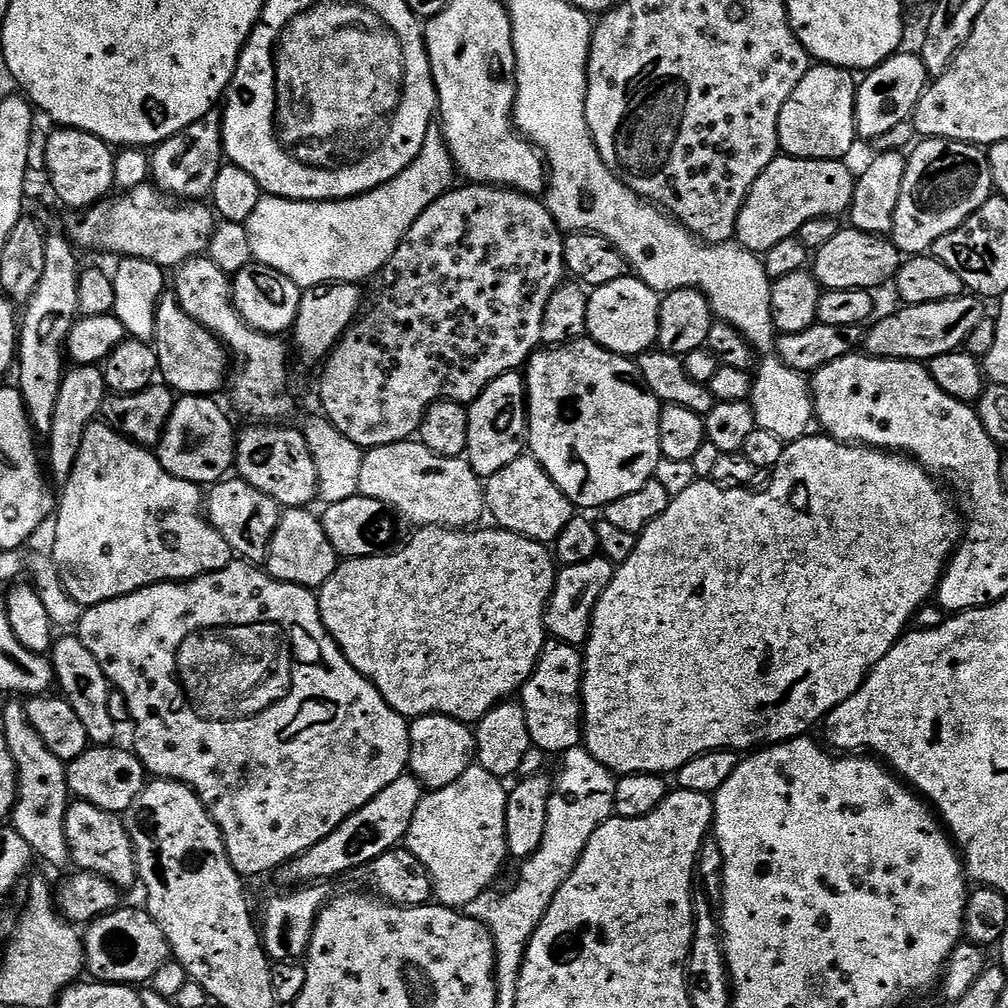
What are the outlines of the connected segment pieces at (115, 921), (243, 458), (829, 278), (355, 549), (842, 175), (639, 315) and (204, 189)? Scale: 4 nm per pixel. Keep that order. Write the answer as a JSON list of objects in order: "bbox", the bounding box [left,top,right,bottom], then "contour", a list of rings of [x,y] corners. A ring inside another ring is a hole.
[{"bbox":[82,906,170,985],"contour":[[[121,906],[98,917],[83,929],[82,941],[87,975],[101,984],[147,985],[170,960],[166,934],[143,907]]]},{"bbox":[234,424,318,509],"contour":[[[280,424],[249,425],[237,433],[234,465],[237,475],[285,509],[307,509],[308,503],[317,499],[318,489],[314,460],[303,431],[299,427],[286,429]]]},{"bbox":[814,226,902,290],"contour":[[[851,226],[841,227],[838,234],[834,234],[834,238],[830,238],[830,242],[826,242],[826,246],[815,249],[814,264],[816,260],[816,268],[814,267],[814,275],[817,284],[824,290],[877,290],[884,283],[895,281],[896,271],[900,269],[902,263],[902,253],[897,250],[891,239],[875,236],[874,234],[866,234],[862,230]]]},{"bbox":[323,494,406,560],"contour":[[[357,494],[342,502],[329,504],[323,510],[324,533],[337,557],[357,560],[363,556],[386,556],[404,547],[406,543],[406,532],[404,536],[397,513],[381,500]]]},{"bbox":[735,155,854,254],"contour":[[[777,155],[766,170],[754,182],[746,202],[740,208],[736,223],[735,243],[741,244],[746,250],[757,254],[769,252],[778,242],[791,240],[800,231],[800,227],[819,216],[835,216],[847,213],[852,204],[854,194],[854,172],[847,168],[844,160],[799,160],[793,156]]]},{"bbox":[586,274,661,358],"contour":[[[626,274],[614,282],[606,282],[606,286],[601,288],[593,288],[588,297],[588,309],[586,310],[587,335],[595,344],[601,344],[606,350],[617,352],[619,356],[638,358],[656,343],[661,299],[661,293],[646,286],[646,282],[642,282],[632,274]]]},{"bbox":[150,110,225,202],"contour":[[[213,110],[204,119],[194,122],[186,130],[155,145],[150,159],[152,162],[151,183],[165,196],[175,198],[180,202],[203,201],[211,193],[214,178],[218,178],[218,170],[225,159],[221,113]]]}]

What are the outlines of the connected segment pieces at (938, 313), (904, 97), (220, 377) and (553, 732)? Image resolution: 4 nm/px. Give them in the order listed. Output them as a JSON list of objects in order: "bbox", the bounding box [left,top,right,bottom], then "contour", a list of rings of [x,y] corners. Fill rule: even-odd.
[{"bbox":[862,294,986,362],"contour":[[[961,294],[953,300],[935,300],[901,307],[901,312],[892,312],[880,321],[877,319],[867,329],[862,341],[863,347],[868,347],[865,349],[869,356],[927,362],[967,345],[970,334],[974,334],[976,327],[986,318],[984,304],[985,301],[975,295]]]},{"bbox":[856,50,930,141],"contour":[[[907,50],[897,52],[865,76],[868,77],[864,81],[861,79],[856,89],[856,134],[861,141],[888,136],[899,124],[907,125],[930,83],[923,58]]]},{"bbox":[154,294,230,396],"contour":[[[164,294],[160,297],[156,307],[154,347],[160,363],[160,376],[173,393],[185,396],[212,396],[223,384],[225,387],[230,360],[224,345],[180,309],[175,295]]]},{"bbox":[518,639,584,754],"contour":[[[549,639],[540,651],[536,668],[518,693],[518,703],[524,707],[533,749],[544,754],[563,754],[571,748],[581,747],[584,702],[580,691],[583,685],[584,658],[581,649],[575,644]]]}]

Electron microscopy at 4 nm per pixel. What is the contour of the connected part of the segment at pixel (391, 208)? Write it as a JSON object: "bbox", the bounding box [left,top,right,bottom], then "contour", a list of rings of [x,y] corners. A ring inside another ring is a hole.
{"bbox":[247,126,454,290],"contour":[[[433,126],[422,142],[421,153],[386,186],[370,190],[361,196],[338,202],[302,202],[277,196],[261,195],[254,214],[247,222],[248,238],[253,261],[257,265],[274,269],[280,276],[290,278],[303,290],[333,284],[360,284],[379,273],[388,259],[398,250],[402,238],[414,226],[414,222],[431,204],[453,187],[454,165],[448,144],[444,141],[439,127]]]}

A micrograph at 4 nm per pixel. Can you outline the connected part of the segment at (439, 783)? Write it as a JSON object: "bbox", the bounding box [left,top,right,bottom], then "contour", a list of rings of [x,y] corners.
{"bbox":[407,716,476,790],"contour":[[[417,716],[408,729],[410,750],[407,771],[421,786],[431,790],[448,786],[473,763],[476,737],[473,729],[449,716]]]}

